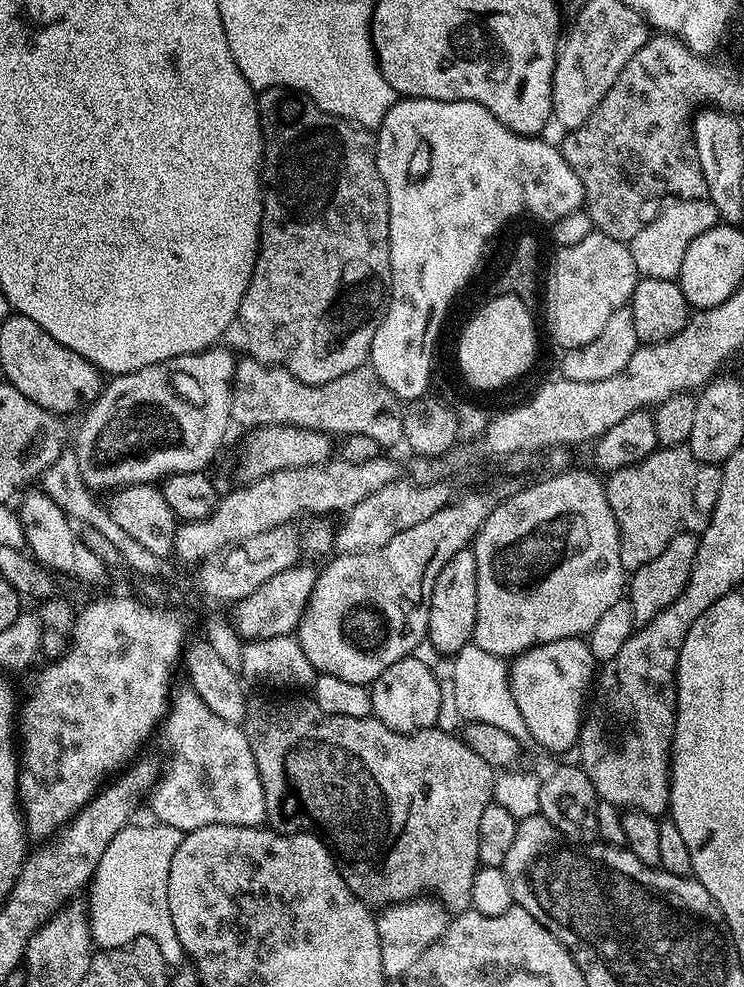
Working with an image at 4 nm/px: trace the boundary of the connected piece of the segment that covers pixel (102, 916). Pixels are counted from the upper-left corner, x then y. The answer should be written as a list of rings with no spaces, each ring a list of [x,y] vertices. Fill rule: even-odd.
[[[159,822],[133,823],[123,828],[106,846],[87,889],[86,910],[90,919],[92,942],[97,949],[126,946],[134,938],[154,938],[162,950],[165,964],[175,966],[185,959],[182,942],[174,934],[168,901],[168,875],[174,850],[183,842],[185,833]]]

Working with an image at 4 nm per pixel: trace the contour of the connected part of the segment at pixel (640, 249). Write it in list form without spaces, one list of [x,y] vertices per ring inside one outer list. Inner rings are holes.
[[[707,198],[665,201],[658,214],[629,241],[631,258],[637,275],[642,278],[677,279],[686,249],[694,238],[712,229],[720,220],[720,210]]]

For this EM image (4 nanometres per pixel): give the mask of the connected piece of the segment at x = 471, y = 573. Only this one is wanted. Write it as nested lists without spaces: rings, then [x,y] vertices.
[[[467,547],[458,550],[458,554],[454,554],[454,558],[446,562],[446,566],[442,566],[442,574],[438,574],[438,582],[434,582],[434,594],[430,594],[427,643],[432,643],[440,652],[460,652],[472,640],[474,622],[477,618],[478,562],[471,547]]]

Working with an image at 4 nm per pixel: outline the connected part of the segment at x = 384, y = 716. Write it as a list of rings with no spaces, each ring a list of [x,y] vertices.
[[[413,654],[394,662],[394,666],[386,666],[382,674],[370,685],[372,693],[372,715],[390,730],[395,732],[417,732],[437,727],[440,716],[440,703],[446,696],[440,693],[440,684],[434,673],[428,669],[424,660]]]

